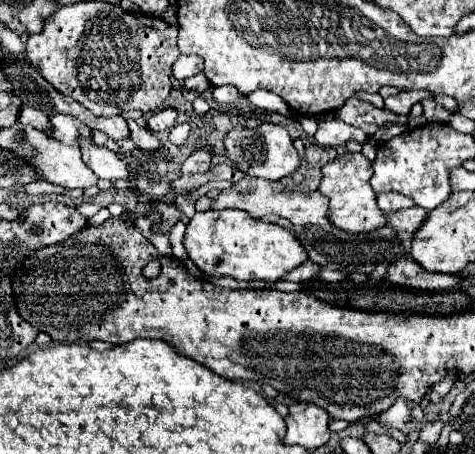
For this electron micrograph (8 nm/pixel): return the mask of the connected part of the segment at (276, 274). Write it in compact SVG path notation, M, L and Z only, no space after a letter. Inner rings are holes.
M241 210L197 212L185 228L183 246L201 272L211 276L231 276L239 282L277 282L307 260L305 248L289 230L255 220Z

